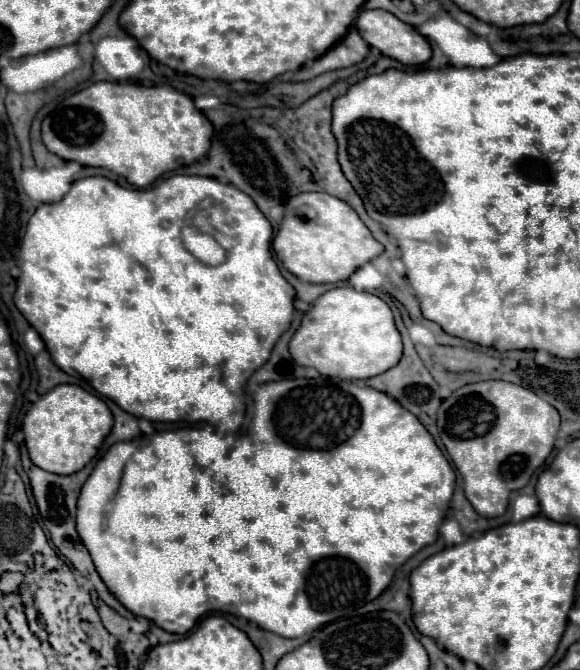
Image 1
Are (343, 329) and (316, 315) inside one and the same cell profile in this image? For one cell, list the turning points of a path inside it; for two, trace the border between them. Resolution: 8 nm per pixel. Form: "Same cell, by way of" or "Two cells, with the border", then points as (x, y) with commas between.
Same cell, by way of (329, 314)

